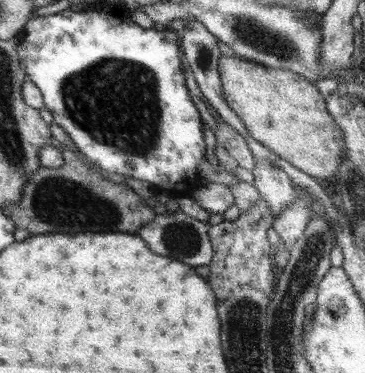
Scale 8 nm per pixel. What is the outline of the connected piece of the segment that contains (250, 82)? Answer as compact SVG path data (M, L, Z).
M237 55L219 58L223 97L239 120L261 145L277 153L317 179L329 179L342 165L346 135L333 115L325 109L325 97L319 89L298 73L267 67Z

